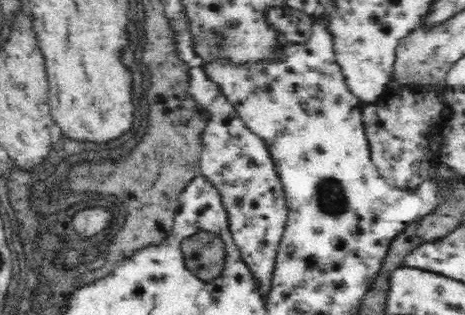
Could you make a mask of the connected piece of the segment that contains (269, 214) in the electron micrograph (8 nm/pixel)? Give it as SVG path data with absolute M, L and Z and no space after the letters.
M194 63L189 71L192 96L207 109L209 115L202 135L204 151L199 161L199 165L202 165L201 173L218 188L228 210L233 241L236 241L244 262L252 267L254 275L262 281L264 291L268 291L274 261L278 255L278 243L288 217L282 183L264 141L242 123L234 106L220 94L217 85L207 78L198 63Z

